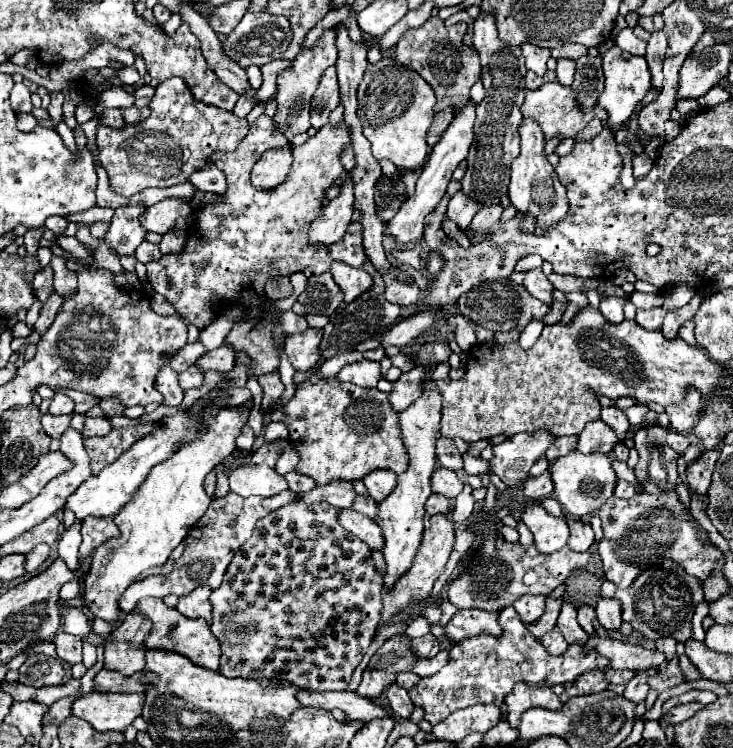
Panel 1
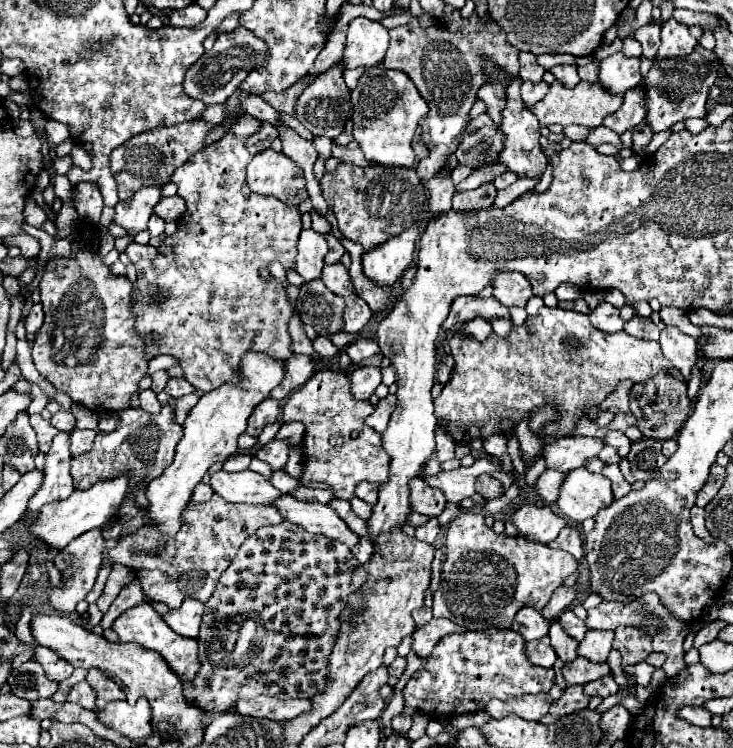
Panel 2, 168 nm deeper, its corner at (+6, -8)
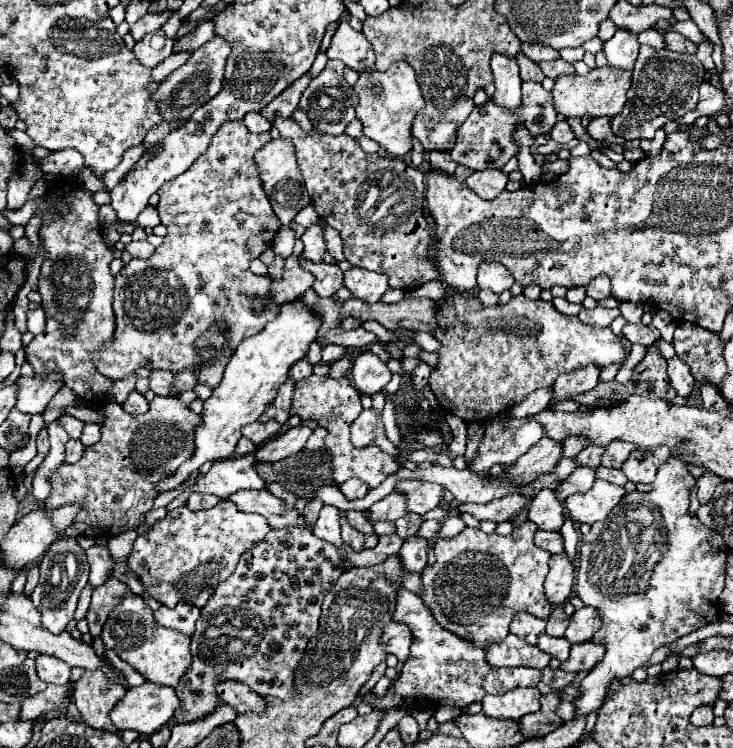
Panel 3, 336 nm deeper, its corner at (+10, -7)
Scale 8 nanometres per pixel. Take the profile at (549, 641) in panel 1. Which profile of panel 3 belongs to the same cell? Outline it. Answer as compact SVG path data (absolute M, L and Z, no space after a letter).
M508 635L500 643L490 643L484 647L486 659L496 667L534 667L544 669L550 663L550 655L542 653L538 645L528 645L524 639Z

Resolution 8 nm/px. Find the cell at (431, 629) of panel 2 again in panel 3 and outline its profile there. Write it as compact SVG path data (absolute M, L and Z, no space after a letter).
M394 621L388 623L384 627L382 643L386 645L386 651L396 655L400 661L406 661L410 655L410 643L412 643L410 627L406 627L404 623L394 623Z

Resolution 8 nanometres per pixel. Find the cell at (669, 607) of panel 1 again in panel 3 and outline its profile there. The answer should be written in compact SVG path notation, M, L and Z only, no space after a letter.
M582 607L570 619L572 621L564 635L570 643L580 643L580 641L592 639L592 635L602 625L602 619L598 619L598 611L594 611L594 607Z

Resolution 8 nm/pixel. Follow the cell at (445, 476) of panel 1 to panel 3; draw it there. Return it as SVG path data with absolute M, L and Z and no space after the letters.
M392 491L370 507L370 521L396 521L406 515L406 495Z

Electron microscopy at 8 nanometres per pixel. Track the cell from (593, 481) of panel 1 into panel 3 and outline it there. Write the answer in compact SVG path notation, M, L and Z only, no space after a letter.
M596 479L592 489L586 493L574 493L566 499L566 509L572 521L576 523L596 523L608 517L608 513L614 509L614 505L620 503L624 497L624 487L616 487L608 481Z

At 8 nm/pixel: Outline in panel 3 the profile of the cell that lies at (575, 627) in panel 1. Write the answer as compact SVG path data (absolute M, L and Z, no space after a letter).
M542 633L538 637L538 647L542 651L546 651L548 655L560 659L560 661L566 661L568 659L568 651L570 651L570 641L566 637L550 637L550 635Z

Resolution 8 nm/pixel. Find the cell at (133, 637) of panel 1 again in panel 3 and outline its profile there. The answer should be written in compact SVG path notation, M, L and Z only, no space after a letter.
M86 671L74 683L74 703L80 709L84 723L94 729L116 731L108 711L122 699L126 689L108 681L102 671Z

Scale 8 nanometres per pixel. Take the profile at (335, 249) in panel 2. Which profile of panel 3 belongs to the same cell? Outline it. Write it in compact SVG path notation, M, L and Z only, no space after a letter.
M310 225L306 229L306 233L302 235L302 243L304 243L302 255L314 263L322 263L322 257L326 253L326 243L322 239L322 229L318 225Z

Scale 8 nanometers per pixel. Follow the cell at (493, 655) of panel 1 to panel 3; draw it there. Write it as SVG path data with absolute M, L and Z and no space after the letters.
M406 589L398 591L394 621L402 621L402 623L410 625L412 635L414 635L414 643L410 649L410 657L404 663L400 677L394 683L394 689L390 685L384 699L378 699L374 695L364 697L364 701L368 701L376 709L398 707L398 709L430 709L432 711L440 705L452 705L452 707L466 709L468 705L478 703L484 695L502 695L514 687L536 687L538 681L542 679L542 671L530 669L530 667L518 667L518 669L516 667L490 667L490 663L486 663L486 655L482 655L482 647L474 647L474 643L470 643L468 639L458 639L458 635L446 631L444 627L438 627L438 623L434 621L434 617L430 615L426 605L422 603L422 599Z

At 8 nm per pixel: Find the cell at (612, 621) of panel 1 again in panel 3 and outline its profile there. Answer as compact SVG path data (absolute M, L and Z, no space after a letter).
M594 641L574 643L570 649L568 661L564 661L560 665L560 669L562 671L574 671L574 673L590 671L598 663L598 659L602 659L602 655L604 655L604 651L602 651L600 643L594 643Z

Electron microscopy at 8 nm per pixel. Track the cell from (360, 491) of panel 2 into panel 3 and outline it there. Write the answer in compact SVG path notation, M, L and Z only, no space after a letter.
M350 479L340 485L340 491L344 493L346 499L362 499L370 491L370 487L366 487L366 483L362 483L358 479Z

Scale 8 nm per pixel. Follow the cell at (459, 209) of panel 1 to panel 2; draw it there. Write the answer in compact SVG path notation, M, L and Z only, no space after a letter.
M488 182L476 190L456 192L452 208L454 210L484 210L494 204L494 198L496 198L496 186L494 182Z

